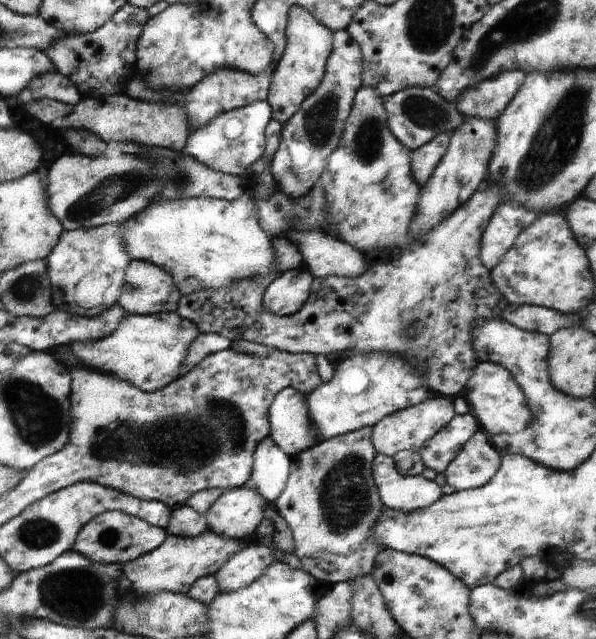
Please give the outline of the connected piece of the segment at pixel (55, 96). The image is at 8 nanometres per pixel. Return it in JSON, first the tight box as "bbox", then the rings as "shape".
{"bbox":[20,71,82,105],"shape":[[[59,71],[47,72],[35,78],[23,92],[20,101],[27,105],[35,100],[56,100],[65,104],[76,105],[82,96],[75,84]]]}

